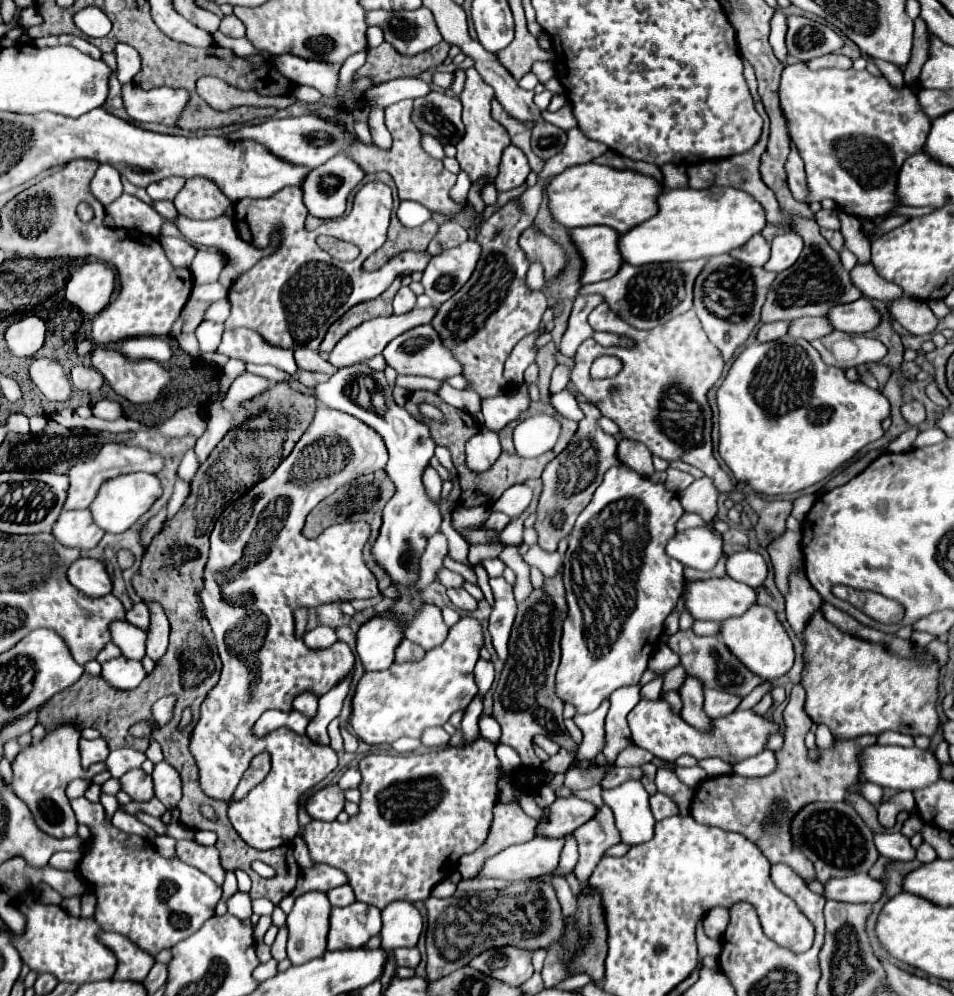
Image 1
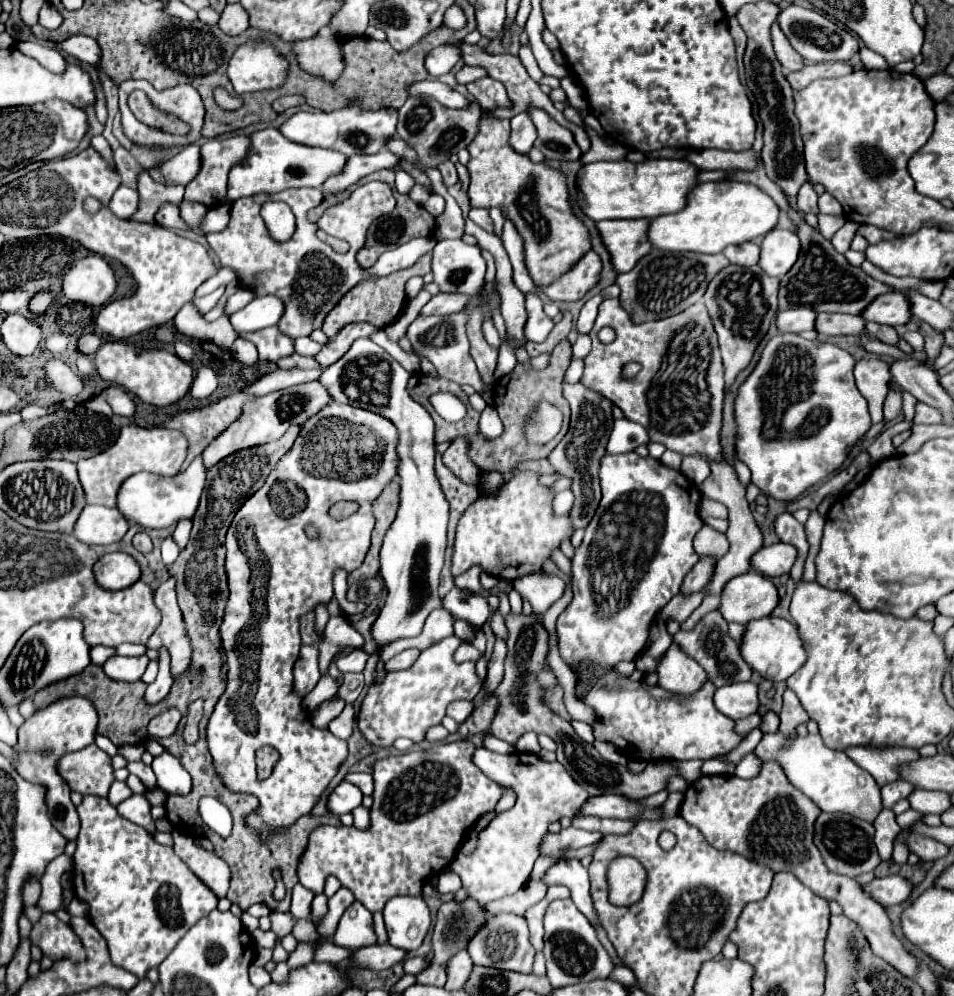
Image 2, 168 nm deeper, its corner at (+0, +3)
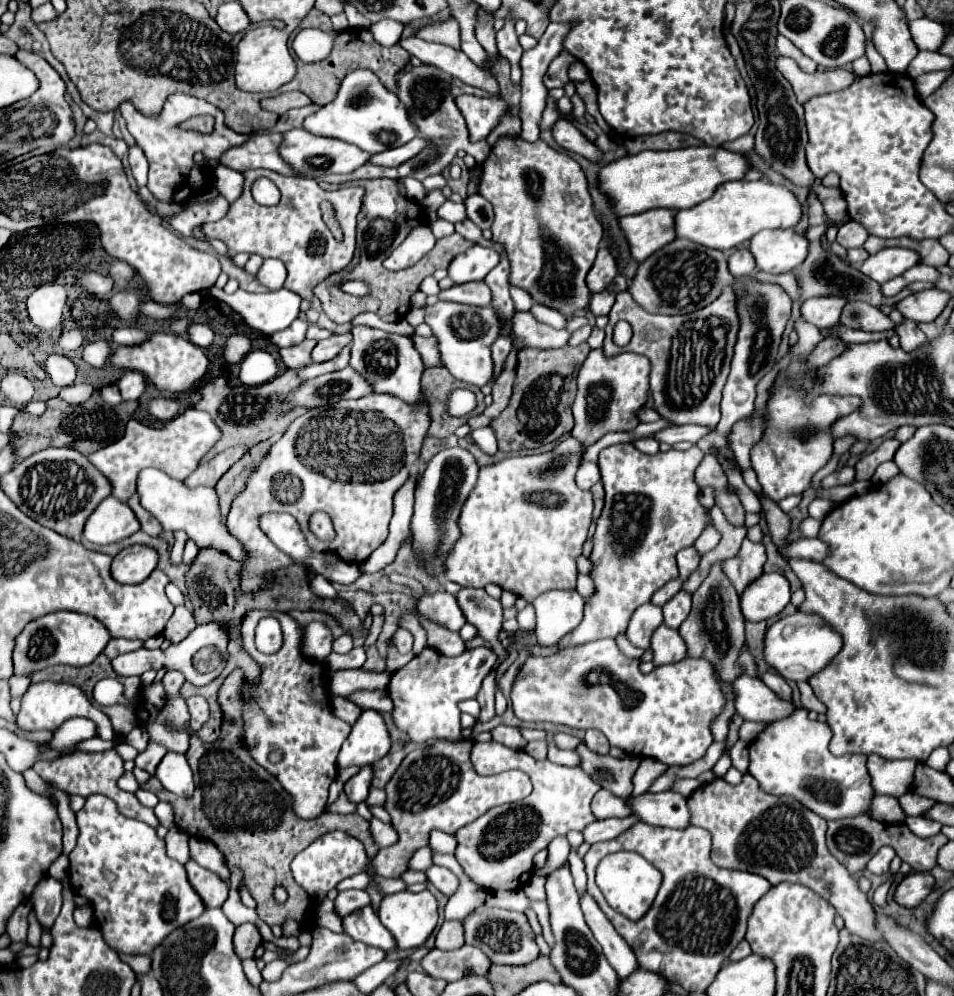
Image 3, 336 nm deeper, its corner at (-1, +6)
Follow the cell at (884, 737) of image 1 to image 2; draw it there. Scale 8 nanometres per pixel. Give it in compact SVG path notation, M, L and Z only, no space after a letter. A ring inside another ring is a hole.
M850 747L846 751L846 755L856 765L860 765L864 771L868 771L880 787L900 779L900 775L898 775L900 765L912 763L920 757L918 751L900 749L900 747L892 747L886 751L884 749L870 749L870 747Z

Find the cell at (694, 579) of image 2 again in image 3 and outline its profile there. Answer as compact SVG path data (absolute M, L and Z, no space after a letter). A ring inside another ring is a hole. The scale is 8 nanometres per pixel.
M679 590L665 606L663 606L663 618L669 628L679 628L691 612L691 592Z

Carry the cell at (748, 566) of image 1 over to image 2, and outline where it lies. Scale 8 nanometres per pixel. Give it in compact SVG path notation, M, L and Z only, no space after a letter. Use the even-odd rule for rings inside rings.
M776 543L770 547L762 547L752 557L752 569L766 577L778 577L790 573L796 557L798 557L798 549L794 545Z

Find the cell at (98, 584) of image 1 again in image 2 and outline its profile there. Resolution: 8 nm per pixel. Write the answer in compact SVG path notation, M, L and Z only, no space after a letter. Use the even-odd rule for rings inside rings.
M108 553L98 559L94 573L100 587L126 589L142 577L142 567L128 553Z

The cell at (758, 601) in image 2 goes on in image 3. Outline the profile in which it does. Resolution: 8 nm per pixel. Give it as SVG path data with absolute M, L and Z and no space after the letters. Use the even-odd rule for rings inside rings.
M761 574L739 594L741 614L749 622L769 620L777 616L791 600L791 588L781 574Z

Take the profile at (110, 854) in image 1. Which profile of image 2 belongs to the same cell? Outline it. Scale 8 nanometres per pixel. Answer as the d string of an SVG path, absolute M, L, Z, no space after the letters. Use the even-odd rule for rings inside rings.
M86 795L78 805L78 815L82 827L76 839L76 853L72 857L74 891L78 899L88 903L90 919L106 939L112 963L134 973L138 979L144 979L146 971L158 967L200 917L216 909L218 897L212 895L212 891L200 883L200 879L196 879L196 875L172 851L172 847L156 843L146 829L120 817L108 799Z

